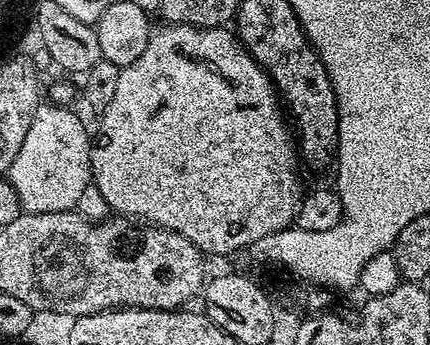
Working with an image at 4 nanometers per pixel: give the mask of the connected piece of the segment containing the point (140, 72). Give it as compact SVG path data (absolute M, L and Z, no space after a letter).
M171 24L162 28L166 29L160 30L159 33L158 30L151 32L148 47L144 47L144 55L140 55L136 63L121 66L120 83L116 83L112 103L108 103L108 107L101 110L102 138L99 141L97 139L90 151L93 188L98 188L99 195L118 212L115 214L125 215L130 219L143 217L146 220L143 222L153 223L163 229L171 229L172 232L187 237L197 249L201 249L206 255L234 253L242 248L245 250L254 245L256 239L264 239L264 235L291 228L300 200L298 177L294 174L296 145L292 140L291 130L284 120L284 113L280 108L280 97L269 73L247 53L246 46L231 30L229 33L229 28L197 29L195 25Z

